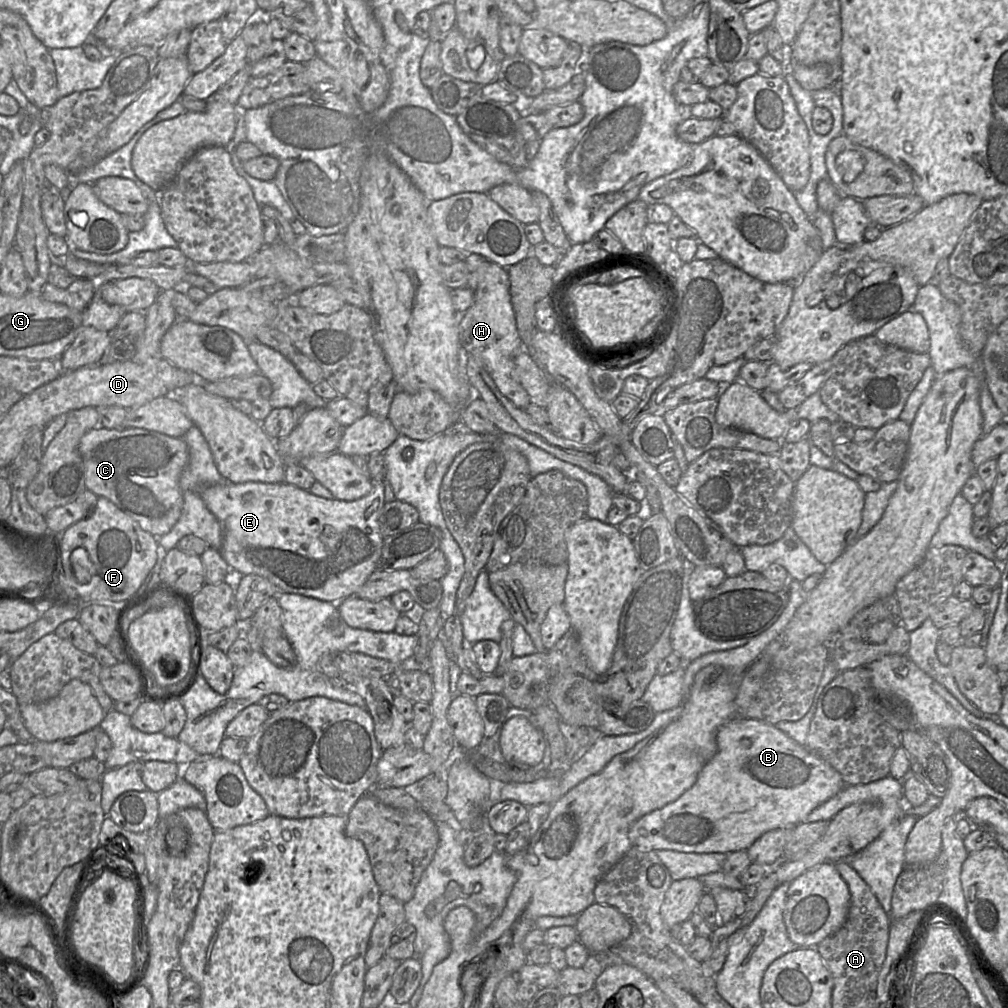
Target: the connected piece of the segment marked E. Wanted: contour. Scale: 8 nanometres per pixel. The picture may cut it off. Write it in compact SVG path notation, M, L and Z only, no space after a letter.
M227 480L207 486L201 491L201 498L206 507L212 512L220 523L222 531L222 545L219 549L221 556L236 575L256 574L267 578L281 591L313 597L322 601L338 603L348 597L354 596L356 591L366 582L369 576L377 569L377 562L381 555L383 536L380 533L379 519L384 507L385 481L372 480L372 489L366 496L355 501L341 501L337 499L325 499L312 494L295 485L284 482L244 482L232 483Z

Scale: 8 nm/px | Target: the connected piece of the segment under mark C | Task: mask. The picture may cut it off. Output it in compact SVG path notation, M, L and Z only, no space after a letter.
M97 427L81 438L79 452L85 468L85 486L98 497L103 496L127 513L152 535L165 535L178 521L183 505L179 485L181 473L189 461L186 442L144 428L107 429Z

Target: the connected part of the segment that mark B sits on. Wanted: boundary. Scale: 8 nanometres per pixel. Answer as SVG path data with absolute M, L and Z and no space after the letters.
M734 718L722 725L716 735L717 752L703 766L695 784L677 800L654 810L629 828L628 837L642 851L674 850L686 853L746 851L761 835L778 828L805 822L809 813L847 786L827 762L798 744L775 725L763 721Z

